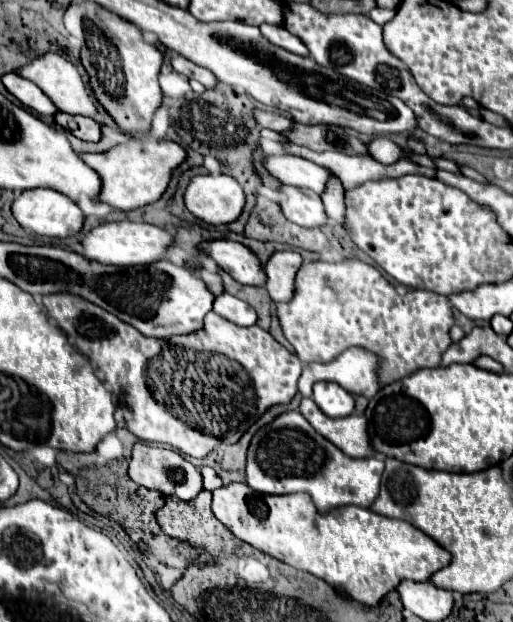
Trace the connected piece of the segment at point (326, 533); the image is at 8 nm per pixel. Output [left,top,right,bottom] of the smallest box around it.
[212,482,450,606]

